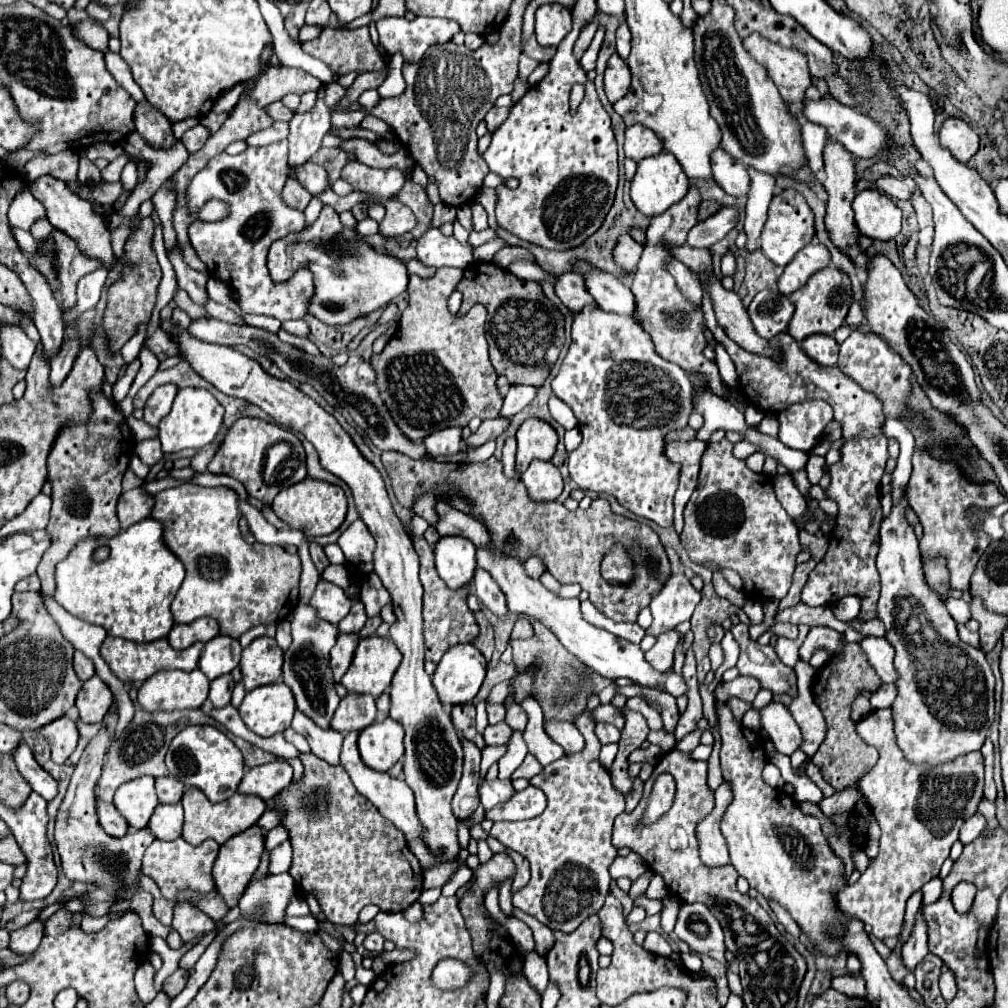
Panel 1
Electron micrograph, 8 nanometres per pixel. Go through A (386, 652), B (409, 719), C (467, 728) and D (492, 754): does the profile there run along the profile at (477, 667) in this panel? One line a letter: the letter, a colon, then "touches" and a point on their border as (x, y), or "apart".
A: apart
B: touches (437, 693)
C: touches (459, 703)
D: apart

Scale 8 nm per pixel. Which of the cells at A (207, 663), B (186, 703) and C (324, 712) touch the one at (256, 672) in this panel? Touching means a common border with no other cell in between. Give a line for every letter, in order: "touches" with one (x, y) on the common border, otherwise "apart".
A: touches (240, 657)
B: apart
C: touches (282, 666)

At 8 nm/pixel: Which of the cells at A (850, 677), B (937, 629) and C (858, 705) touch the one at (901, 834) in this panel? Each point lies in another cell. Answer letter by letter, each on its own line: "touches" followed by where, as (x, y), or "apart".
A: touches (868, 745)
B: touches (915, 763)
C: touches (864, 716)

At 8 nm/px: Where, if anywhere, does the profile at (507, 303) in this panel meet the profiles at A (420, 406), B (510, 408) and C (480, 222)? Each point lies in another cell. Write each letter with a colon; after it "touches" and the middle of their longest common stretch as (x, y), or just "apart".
A: touches (484, 332)
B: touches (524, 384)
C: apart

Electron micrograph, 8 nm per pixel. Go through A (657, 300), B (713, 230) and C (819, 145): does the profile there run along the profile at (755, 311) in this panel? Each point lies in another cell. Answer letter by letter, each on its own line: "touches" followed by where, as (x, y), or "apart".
A: apart
B: apart
C: apart

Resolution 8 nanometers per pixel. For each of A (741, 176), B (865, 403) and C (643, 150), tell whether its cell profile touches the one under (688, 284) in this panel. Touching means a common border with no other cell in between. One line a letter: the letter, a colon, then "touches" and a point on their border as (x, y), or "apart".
A: apart
B: touches (702, 300)
C: apart

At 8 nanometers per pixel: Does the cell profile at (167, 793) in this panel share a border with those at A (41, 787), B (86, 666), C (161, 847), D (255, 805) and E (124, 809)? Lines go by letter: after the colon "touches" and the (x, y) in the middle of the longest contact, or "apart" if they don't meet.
A: apart
B: apart
C: apart
D: touches (182, 794)
E: touches (155, 791)

